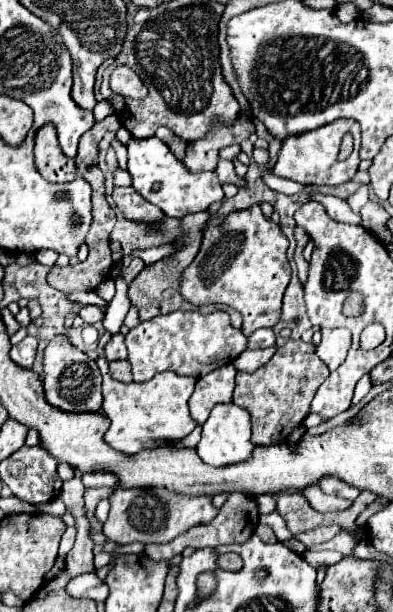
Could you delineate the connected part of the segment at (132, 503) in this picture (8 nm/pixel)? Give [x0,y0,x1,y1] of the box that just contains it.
[104,487,218,545]

